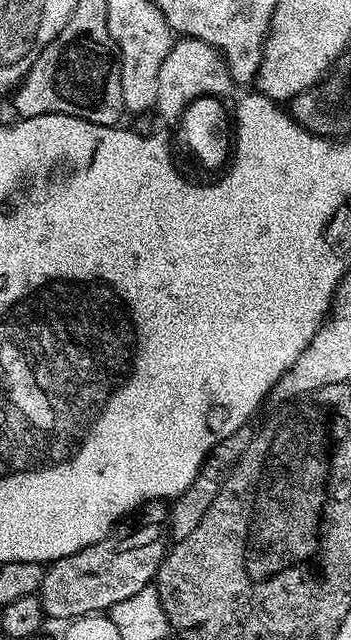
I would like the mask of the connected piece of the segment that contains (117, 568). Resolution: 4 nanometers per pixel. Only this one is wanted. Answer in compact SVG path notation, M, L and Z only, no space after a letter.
M142 525L135 533L114 540L97 541L45 566L46 574L37 596L42 599L47 618L69 623L75 618L101 614L120 603L120 599L128 599L147 588L157 578L160 563L168 552L163 526L161 529L158 525Z

